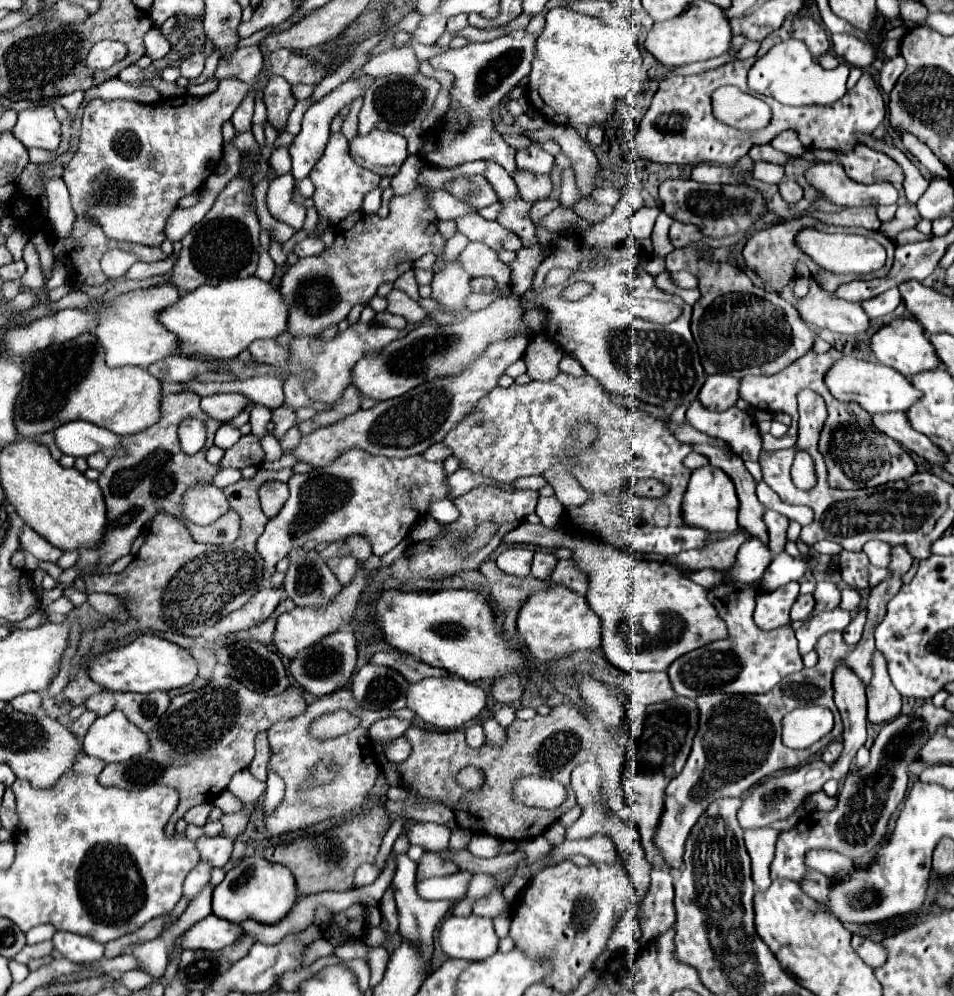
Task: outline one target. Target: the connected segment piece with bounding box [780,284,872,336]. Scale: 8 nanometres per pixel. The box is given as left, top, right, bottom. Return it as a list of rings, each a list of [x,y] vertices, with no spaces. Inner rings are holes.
[[[816,284],[810,286],[810,292],[802,302],[794,298],[794,292],[790,288],[784,288],[780,296],[786,296],[786,300],[794,302],[800,316],[810,326],[816,326],[816,328],[826,328],[848,336],[860,336],[872,326],[870,324],[872,320],[868,318],[868,314],[858,302],[834,300],[834,294],[824,292],[822,288],[816,288]]]

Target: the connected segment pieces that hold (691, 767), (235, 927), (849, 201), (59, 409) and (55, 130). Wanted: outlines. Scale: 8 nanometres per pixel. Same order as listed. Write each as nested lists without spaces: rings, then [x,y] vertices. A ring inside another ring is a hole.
[[[898,546],[890,552],[890,564],[888,570],[892,576],[888,580],[882,580],[878,586],[870,590],[870,604],[868,604],[868,622],[862,634],[862,640],[854,646],[848,646],[840,632],[830,632],[822,636],[816,644],[816,652],[820,656],[818,664],[814,668],[804,668],[800,672],[784,676],[770,692],[766,694],[704,694],[698,696],[696,704],[700,710],[698,720],[698,734],[694,738],[692,752],[688,756],[686,766],[682,772],[668,784],[666,788],[666,812],[662,814],[662,828],[658,828],[658,848],[666,852],[666,860],[674,864],[676,874],[682,866],[684,856],[684,842],[690,834],[692,826],[700,818],[700,814],[708,808],[708,804],[718,796],[744,796],[750,788],[760,784],[766,776],[780,772],[780,770],[792,770],[800,764],[804,764],[812,754],[820,752],[830,740],[836,740],[842,736],[842,720],[836,710],[836,704],[832,700],[832,672],[834,664],[842,660],[842,664],[850,664],[858,676],[862,676],[864,684],[872,678],[872,654],[876,652],[874,646],[874,630],[886,616],[886,604],[890,598],[900,590],[902,576],[910,570],[912,556],[906,548]],[[806,704],[822,704],[834,712],[836,726],[834,730],[812,744],[812,748],[806,750],[792,750],[782,744],[780,738],[780,722],[786,716],[786,712],[792,712],[794,708],[806,706]]]
[[[210,914],[204,920],[196,922],[182,936],[182,940],[184,940],[182,944],[184,944],[184,948],[222,950],[226,946],[232,946],[242,936],[244,936],[244,930],[240,924],[234,924],[230,920],[224,920],[224,918]]]
[[[814,162],[810,168],[804,170],[804,178],[810,186],[814,186],[824,200],[836,206],[854,208],[854,206],[882,206],[882,204],[894,204],[898,200],[898,190],[890,182],[876,182],[876,184],[858,184],[850,180],[844,172],[844,168],[838,162]]]
[[[94,334],[54,344],[24,360],[26,378],[16,400],[14,422],[20,434],[44,434],[72,420],[86,420],[118,436],[136,434],[160,420],[160,380],[144,368],[110,368]]]
[[[52,106],[28,108],[28,110],[18,112],[18,122],[12,134],[26,148],[56,150],[60,144],[60,122]]]

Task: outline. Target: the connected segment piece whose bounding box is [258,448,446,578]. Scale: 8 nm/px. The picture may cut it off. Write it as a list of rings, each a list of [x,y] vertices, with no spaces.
[[[358,448],[344,452],[330,466],[294,474],[288,480],[290,498],[278,516],[266,524],[258,540],[258,552],[264,558],[264,578],[272,576],[276,564],[308,540],[332,544],[358,534],[370,542],[376,556],[390,552],[406,538],[412,522],[428,512],[430,500],[446,498],[444,480],[442,462],[428,462],[422,456],[370,456]]]

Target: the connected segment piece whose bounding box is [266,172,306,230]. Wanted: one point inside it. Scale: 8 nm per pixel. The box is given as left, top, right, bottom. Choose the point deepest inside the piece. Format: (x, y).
(279, 196)

